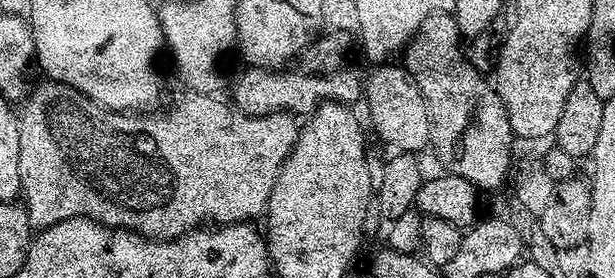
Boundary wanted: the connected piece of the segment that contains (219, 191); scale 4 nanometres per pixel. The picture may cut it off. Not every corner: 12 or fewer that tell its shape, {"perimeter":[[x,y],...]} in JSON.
{"perimeter":[[185,90],[169,111],[25,94],[36,229],[147,239],[267,212],[300,136]]}

